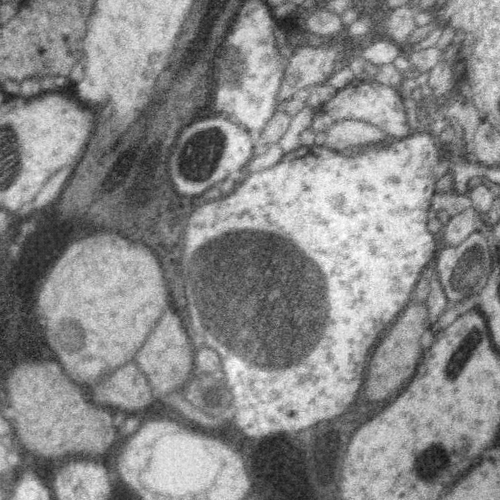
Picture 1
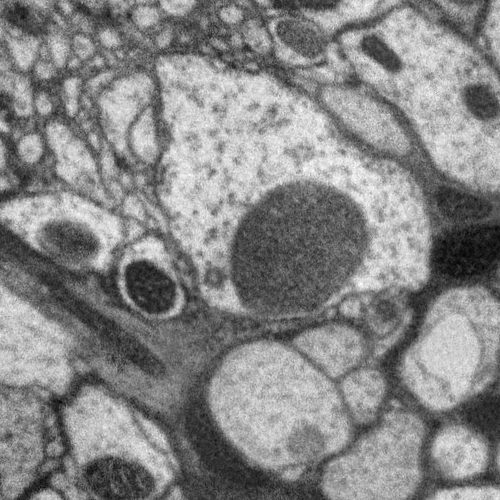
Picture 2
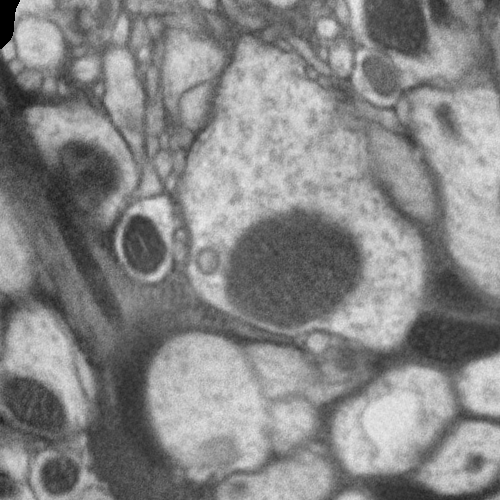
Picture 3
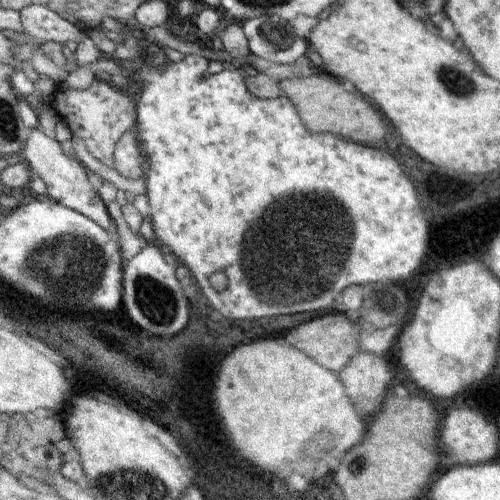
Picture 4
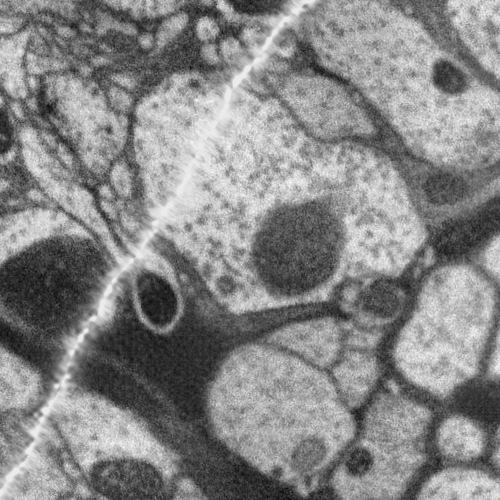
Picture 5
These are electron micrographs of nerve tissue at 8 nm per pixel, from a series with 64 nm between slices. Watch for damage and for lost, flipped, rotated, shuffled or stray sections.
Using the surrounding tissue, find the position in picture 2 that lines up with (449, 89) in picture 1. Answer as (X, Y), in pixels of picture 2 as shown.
(119, 31)

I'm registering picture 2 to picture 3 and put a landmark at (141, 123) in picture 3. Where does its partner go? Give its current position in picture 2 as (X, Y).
(100, 177)

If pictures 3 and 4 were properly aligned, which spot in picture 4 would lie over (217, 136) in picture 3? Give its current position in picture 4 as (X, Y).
(165, 167)

